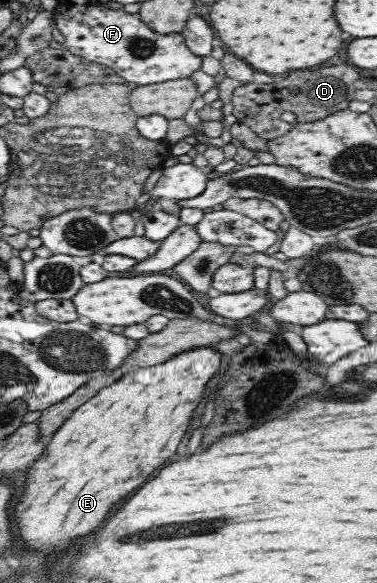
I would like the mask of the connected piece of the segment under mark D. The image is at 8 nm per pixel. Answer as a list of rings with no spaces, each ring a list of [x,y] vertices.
[[[331,66],[319,70],[299,70],[289,74],[283,82],[273,84],[250,83],[235,89],[232,96],[232,108],[238,122],[249,126],[261,139],[271,140],[283,136],[291,130],[292,125],[281,119],[283,112],[295,114],[297,123],[315,122],[337,112],[345,110],[355,98],[355,80],[359,72],[351,66]]]

